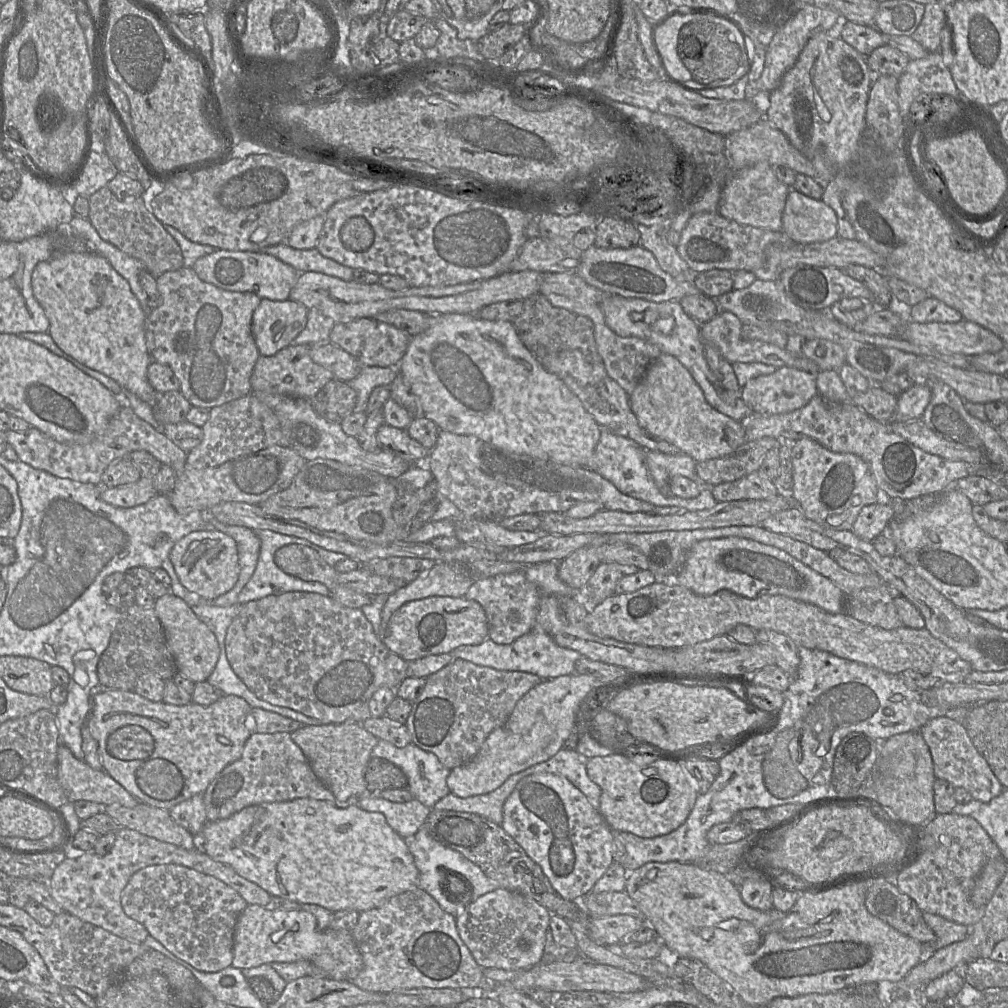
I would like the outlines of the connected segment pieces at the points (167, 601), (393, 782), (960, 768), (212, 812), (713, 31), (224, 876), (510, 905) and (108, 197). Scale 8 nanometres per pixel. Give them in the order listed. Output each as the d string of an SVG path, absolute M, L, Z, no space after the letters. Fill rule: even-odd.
M171 592L156 599L154 610L165 630L168 646L175 658L178 672L194 683L206 681L220 656L220 647L215 634L183 599Z
M371 757L367 763L364 779L367 790L378 793L390 789L407 789L408 779L402 770L392 762Z
M940 716L927 722L919 732L930 749L935 778L946 780L955 788L965 789L972 799L984 803L1000 795L1004 787L978 752L961 723Z
M253 732L245 743L242 756L227 765L209 784L203 793L207 822L225 819L245 807L271 802L285 802L297 798L324 800L340 808L357 805L359 799L339 801L333 793L317 778L308 759L301 748L292 740L291 733L258 733Z
M698 14L675 15L657 29L655 40L667 72L686 86L685 82L694 79L705 84L705 89L727 87L749 73L750 59L744 39L733 25L720 18Z
M120 827L116 832L116 840L111 851L104 856L94 852L73 852L67 855L56 867L48 885L52 897L64 912L121 938L143 943L150 934L141 923L125 914L121 905L121 895L133 874L145 867L159 864L183 865L214 876L235 889L248 904L265 907L270 903L271 895L266 890L240 876L231 866L215 861L201 847L186 850L125 827Z
M497 888L470 903L456 917L458 933L482 968L525 970L543 959L551 913L530 897Z
M108 188L92 194L89 199L88 219L99 236L145 265L145 269L155 278L165 272L175 271L184 266L181 248L165 229L165 226L150 211L142 195L131 201L119 200Z

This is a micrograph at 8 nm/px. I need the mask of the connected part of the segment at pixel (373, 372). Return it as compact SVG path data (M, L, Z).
M362 367L359 375L347 382L357 392L354 412L363 412L372 391L379 386L390 386L398 371L393 367Z

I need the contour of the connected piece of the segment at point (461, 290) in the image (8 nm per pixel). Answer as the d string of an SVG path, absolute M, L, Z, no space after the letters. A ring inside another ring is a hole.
M534 270L507 271L496 277L453 286L409 287L404 290L390 290L379 283L362 284L345 281L319 272L299 272L291 289L289 299L307 307L316 308L335 323L347 323L359 318L373 318L392 309L416 310L426 314L477 314L487 305L509 301L525 300L538 293L542 285L542 273Z

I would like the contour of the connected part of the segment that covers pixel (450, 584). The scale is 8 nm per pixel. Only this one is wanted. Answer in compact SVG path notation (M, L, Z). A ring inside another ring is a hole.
M432 563L424 574L387 596L381 614L381 638L392 614L402 605L430 596L462 597L474 580L465 563Z

